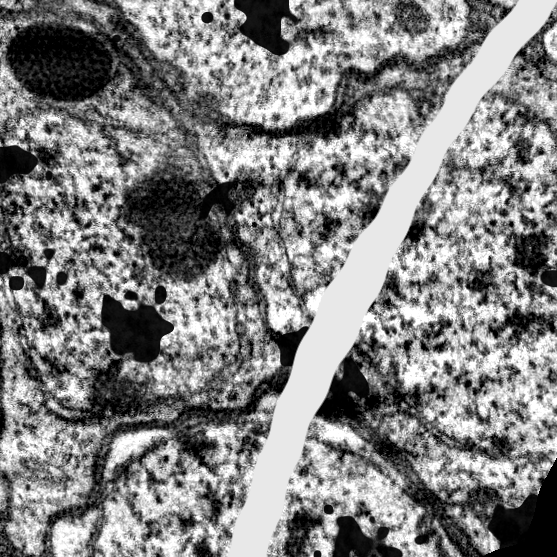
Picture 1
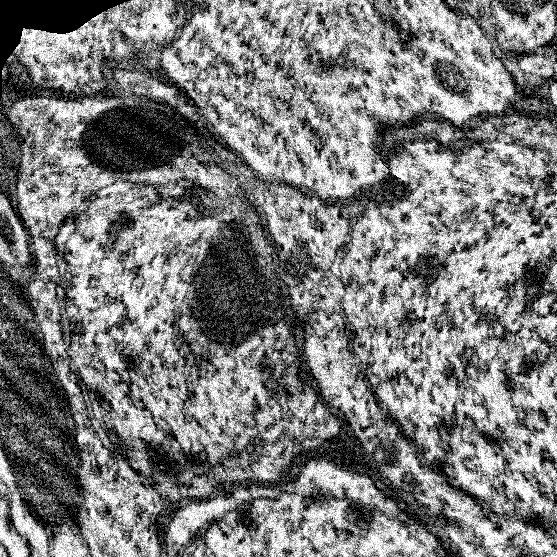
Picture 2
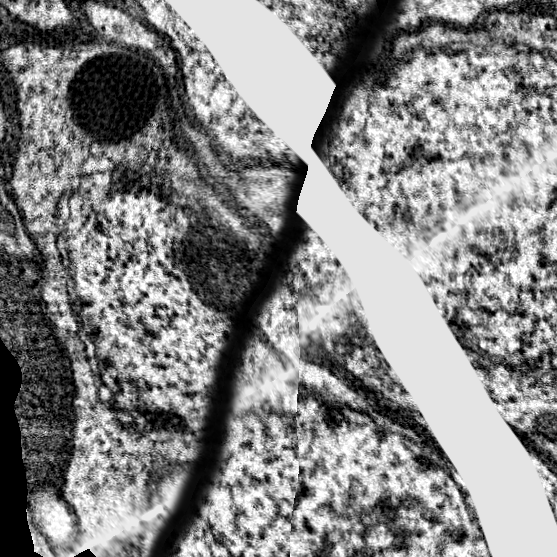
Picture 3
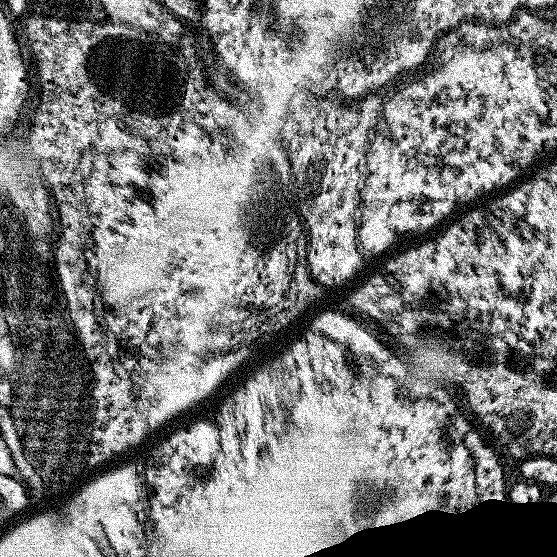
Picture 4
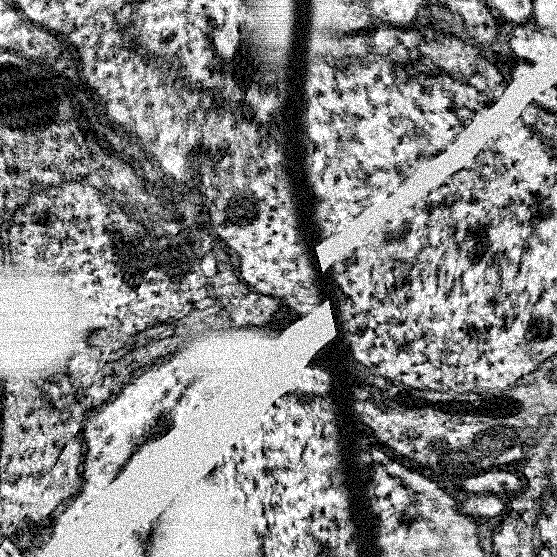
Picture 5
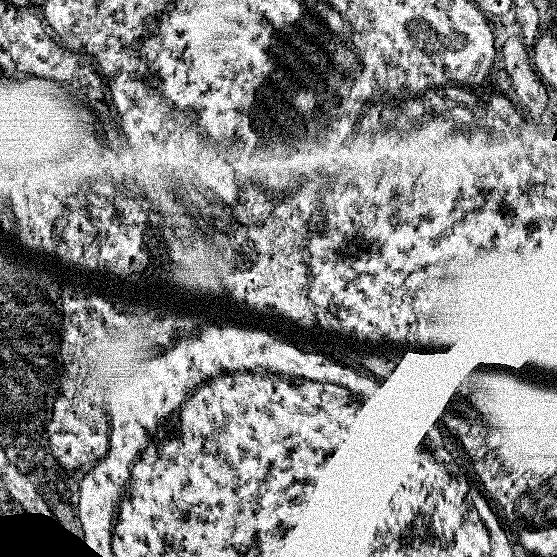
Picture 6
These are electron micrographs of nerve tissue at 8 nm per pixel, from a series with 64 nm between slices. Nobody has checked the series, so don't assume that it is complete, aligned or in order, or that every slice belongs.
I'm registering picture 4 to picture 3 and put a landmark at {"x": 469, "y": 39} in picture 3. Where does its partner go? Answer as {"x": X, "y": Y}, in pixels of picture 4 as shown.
{"x": 496, "y": 33}

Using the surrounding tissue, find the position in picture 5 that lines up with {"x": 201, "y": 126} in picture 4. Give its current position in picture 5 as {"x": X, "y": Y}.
{"x": 91, "y": 178}

